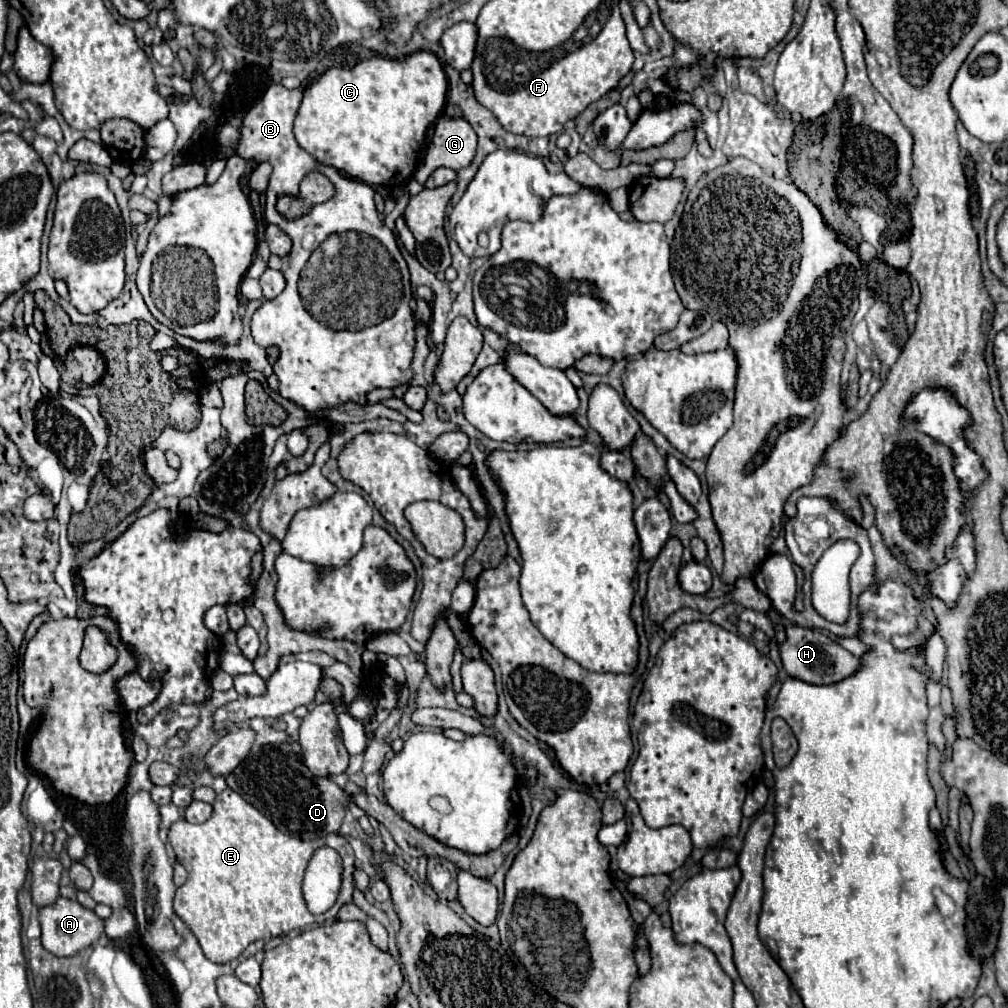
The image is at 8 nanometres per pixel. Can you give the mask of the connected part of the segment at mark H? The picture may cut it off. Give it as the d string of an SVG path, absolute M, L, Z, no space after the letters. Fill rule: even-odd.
M787 627L787 641L779 647L783 669L789 677L811 683L811 685L833 685L847 677L851 677L859 667L861 659L843 649L837 641L827 637L823 631L803 629L803 627Z

